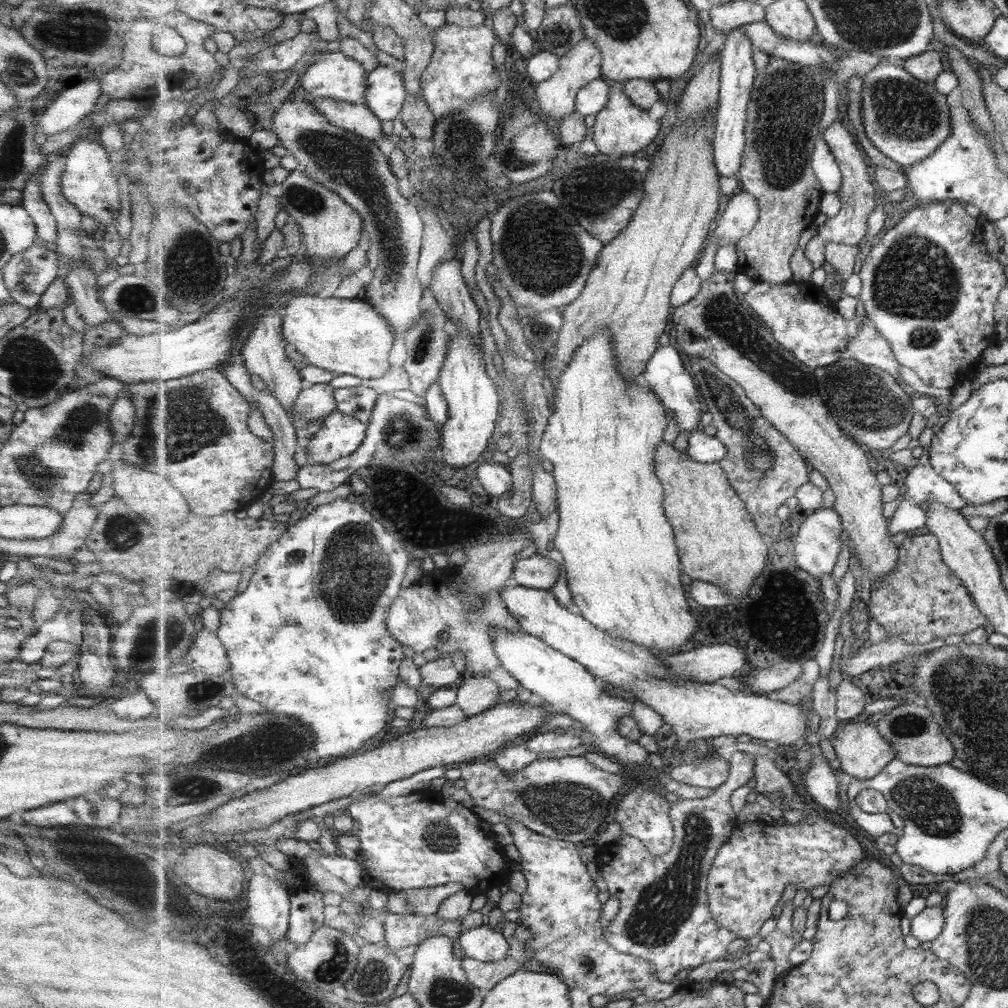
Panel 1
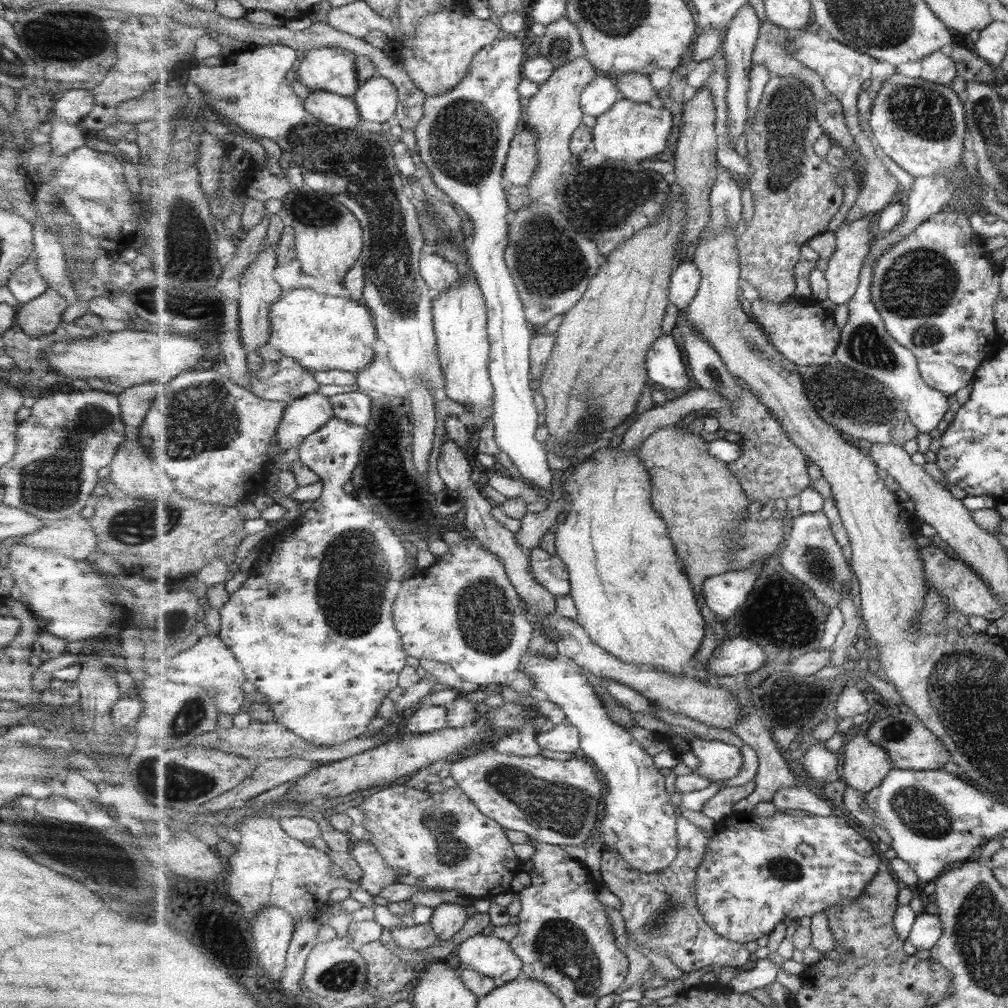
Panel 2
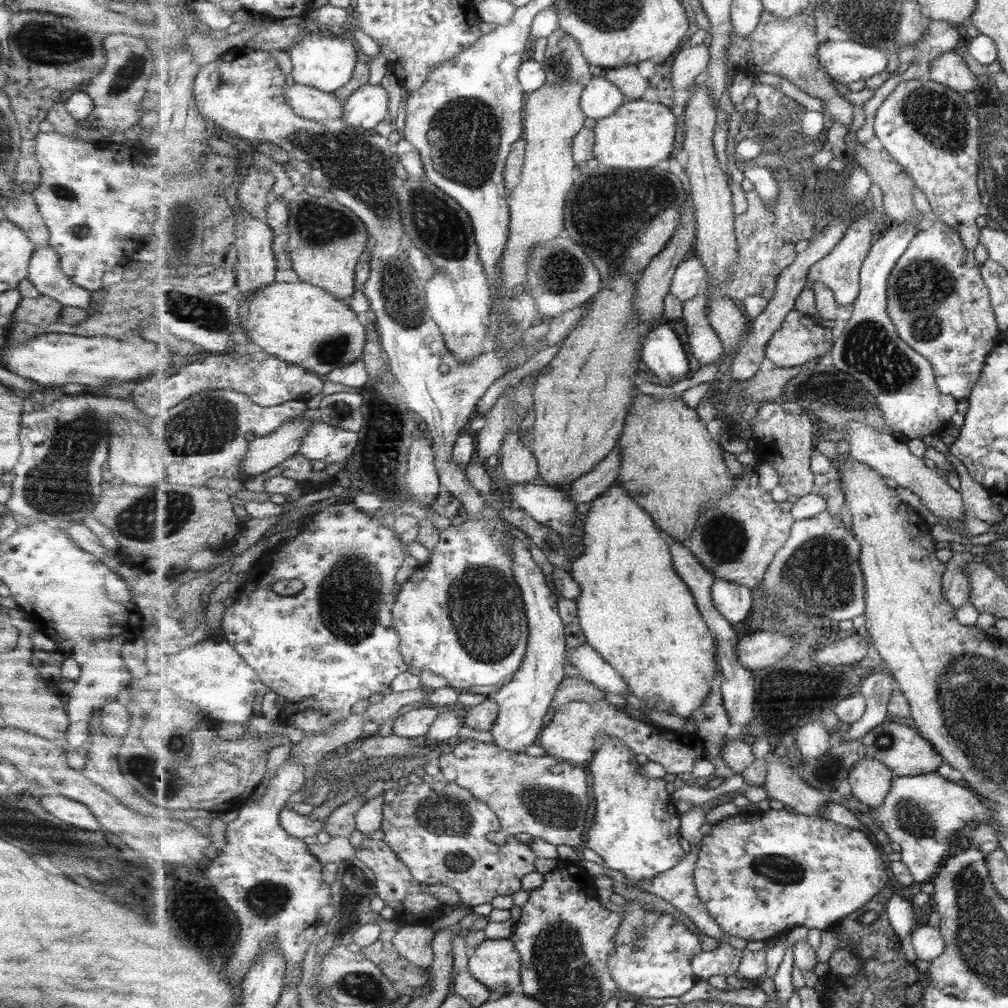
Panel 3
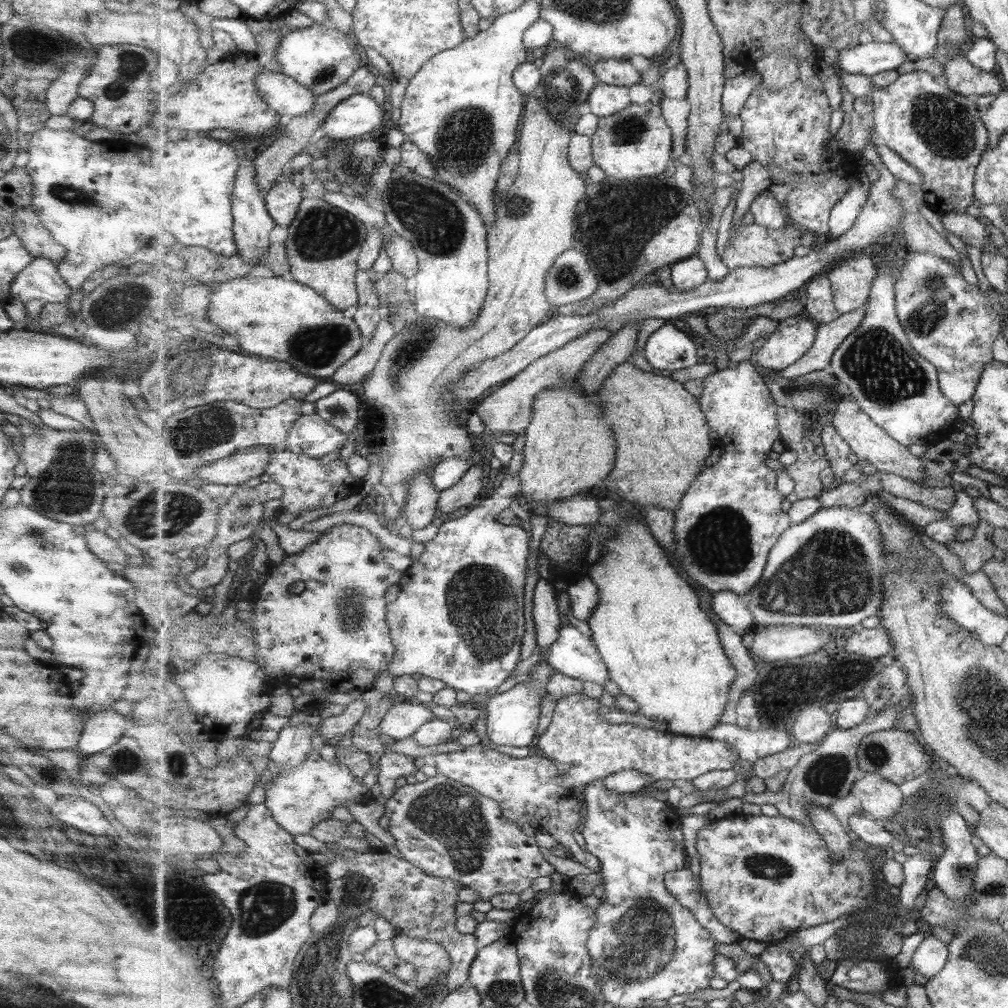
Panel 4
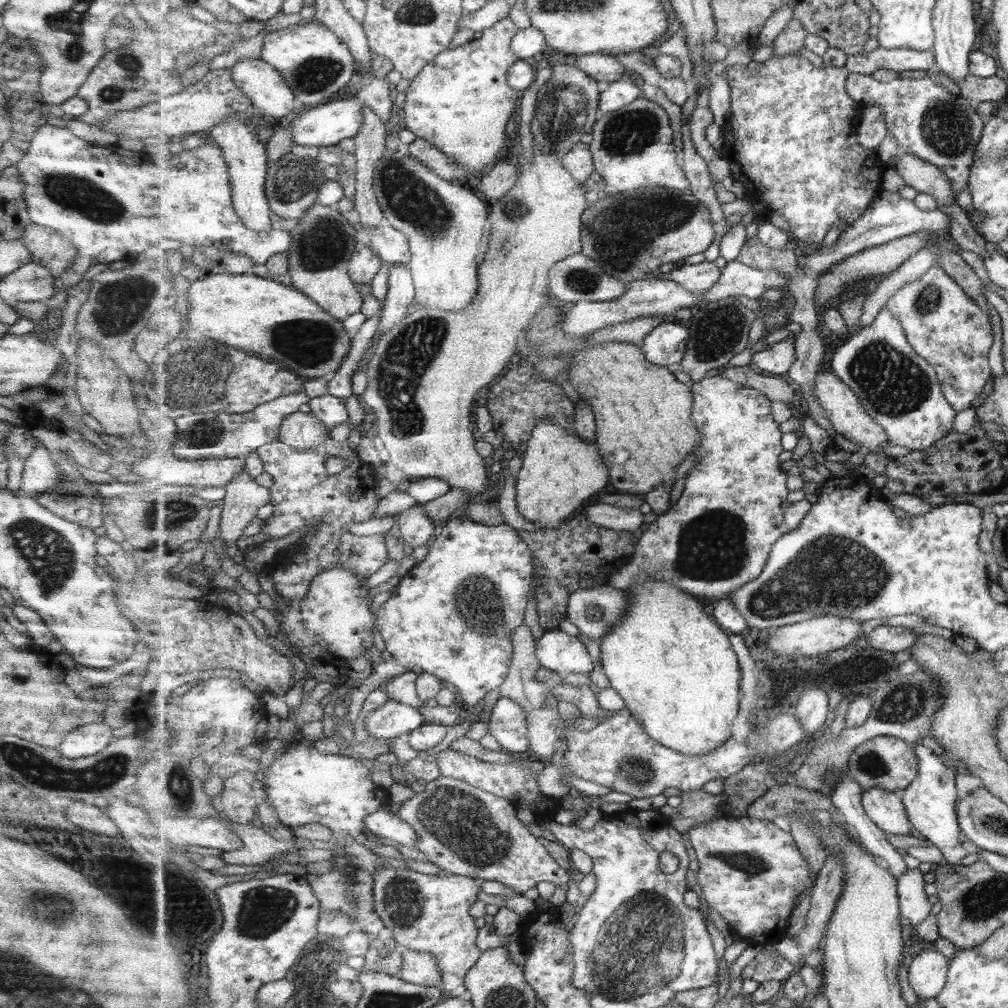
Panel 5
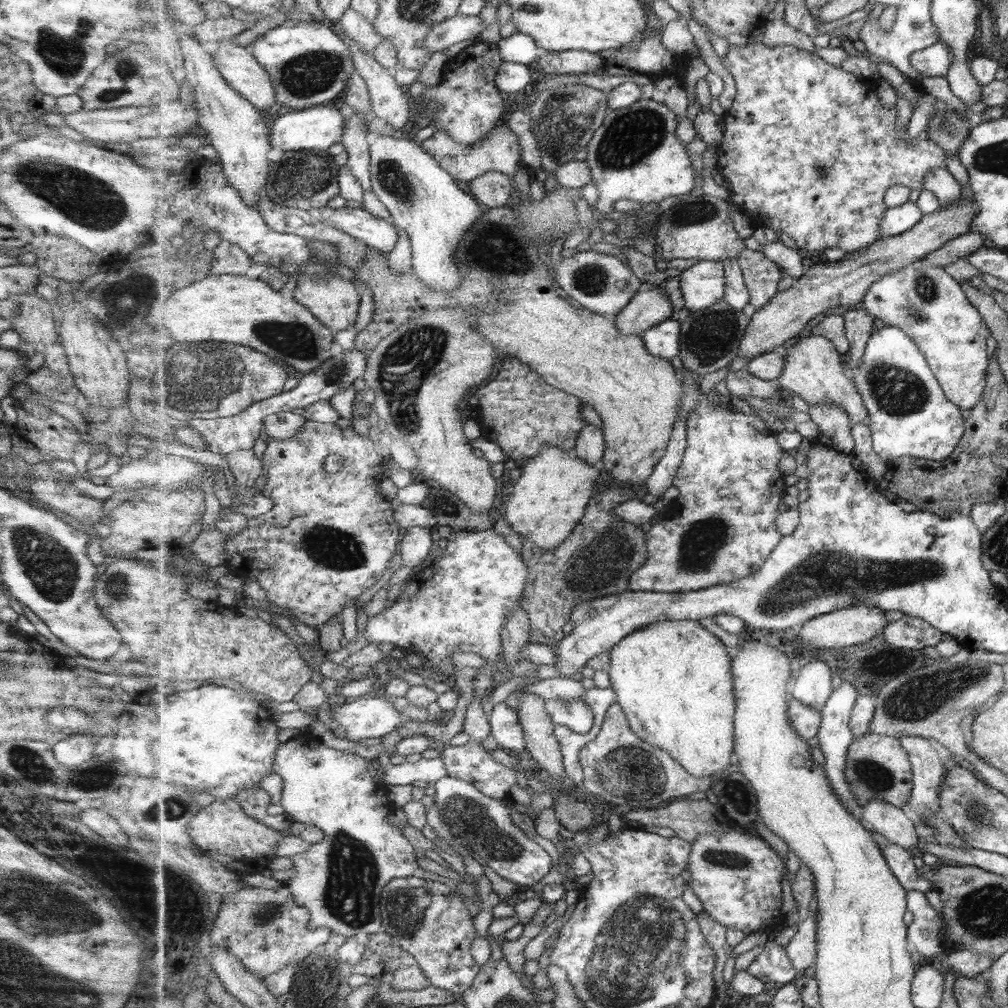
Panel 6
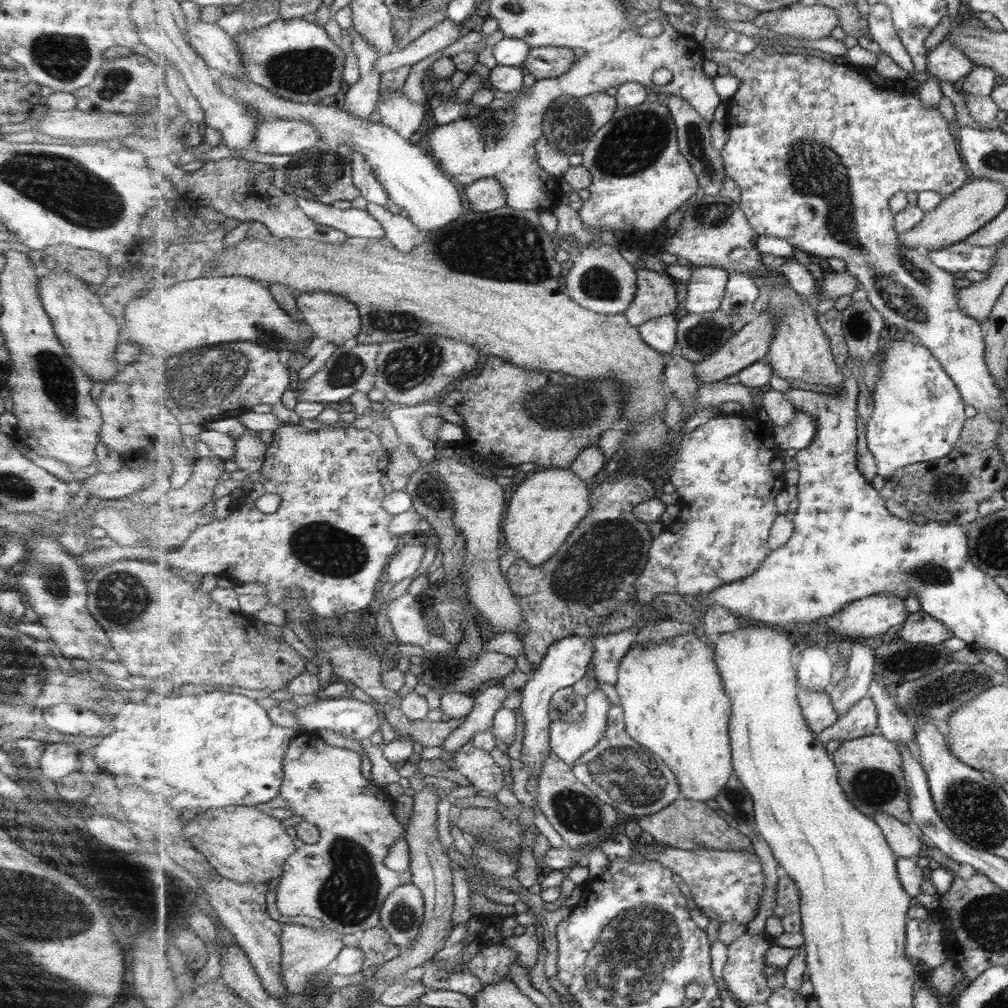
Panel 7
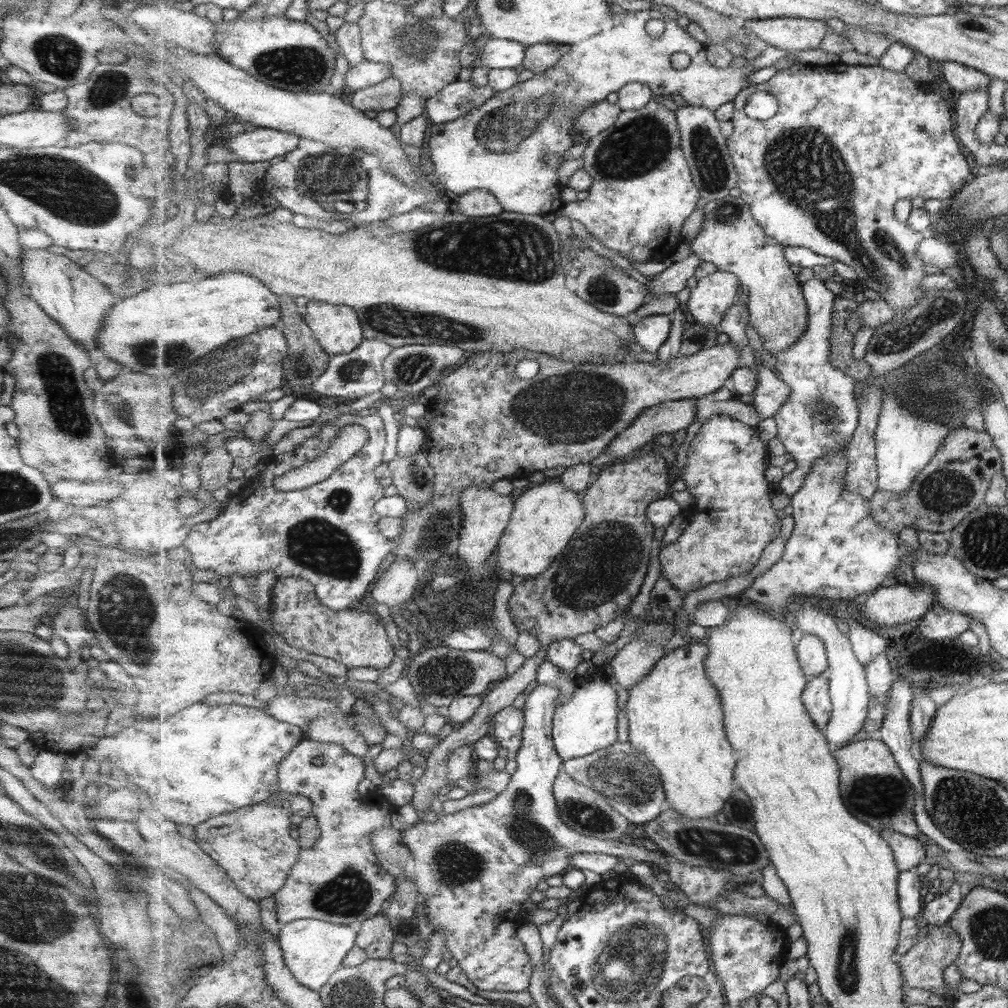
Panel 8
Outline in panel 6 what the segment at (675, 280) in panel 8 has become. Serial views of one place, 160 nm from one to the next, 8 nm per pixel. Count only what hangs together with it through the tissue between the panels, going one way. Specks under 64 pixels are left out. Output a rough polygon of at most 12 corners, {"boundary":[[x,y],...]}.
{"boundary":[[644,283],[617,315],[623,335],[677,316],[661,285]]}

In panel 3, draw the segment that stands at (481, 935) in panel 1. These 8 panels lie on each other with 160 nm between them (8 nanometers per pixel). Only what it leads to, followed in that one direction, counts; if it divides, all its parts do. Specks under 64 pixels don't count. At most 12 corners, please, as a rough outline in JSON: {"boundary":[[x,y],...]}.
{"boundary":[[485,938],[468,962],[494,996],[524,992],[511,939]]}

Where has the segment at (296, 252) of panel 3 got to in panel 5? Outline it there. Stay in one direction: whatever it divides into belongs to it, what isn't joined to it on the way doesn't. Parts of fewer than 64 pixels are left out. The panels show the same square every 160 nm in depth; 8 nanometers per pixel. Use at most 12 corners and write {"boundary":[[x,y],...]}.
{"boundary":[[319,202],[290,230],[292,286],[335,318],[361,313],[357,228]]}

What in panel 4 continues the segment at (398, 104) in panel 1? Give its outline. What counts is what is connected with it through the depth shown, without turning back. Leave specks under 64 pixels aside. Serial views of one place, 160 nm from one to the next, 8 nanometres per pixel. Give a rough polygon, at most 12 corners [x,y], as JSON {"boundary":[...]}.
{"boundary":[[369,93],[336,106],[322,128],[332,142],[382,132],[387,107]]}

